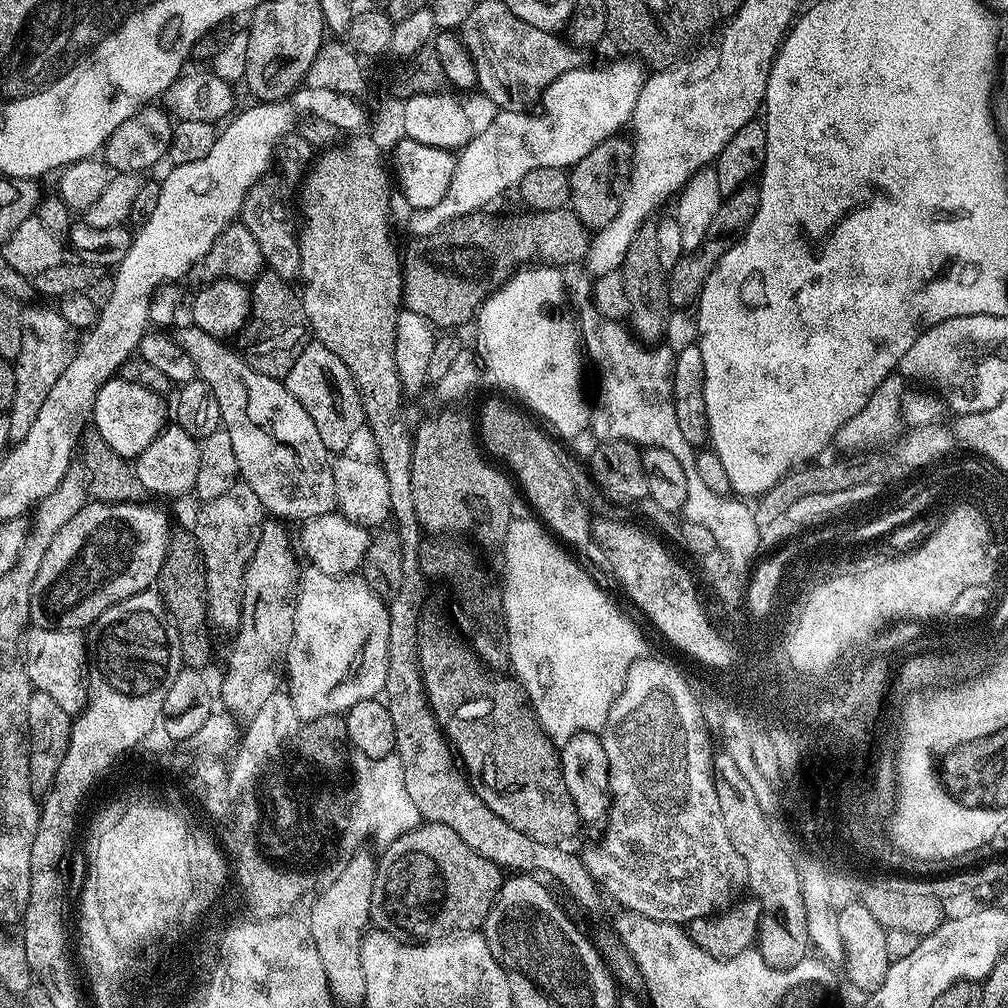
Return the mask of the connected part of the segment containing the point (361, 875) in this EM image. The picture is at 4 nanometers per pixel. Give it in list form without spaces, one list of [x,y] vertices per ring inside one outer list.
[[[365,850],[353,852],[350,862],[340,867],[326,890],[317,894],[311,901],[312,908],[306,913],[310,934],[318,946],[318,955],[322,957],[322,966],[326,966],[328,985],[334,989],[341,1001],[359,1005],[366,994],[366,974],[362,974],[362,950],[364,934],[370,928],[370,902],[374,890],[377,857]]]

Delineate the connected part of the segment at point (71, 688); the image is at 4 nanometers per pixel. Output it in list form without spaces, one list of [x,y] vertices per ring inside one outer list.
[[[29,627],[22,636],[22,659],[35,691],[50,694],[50,698],[54,698],[54,702],[58,702],[58,706],[69,714],[79,713],[86,703],[86,688],[82,683],[82,636],[79,631]]]

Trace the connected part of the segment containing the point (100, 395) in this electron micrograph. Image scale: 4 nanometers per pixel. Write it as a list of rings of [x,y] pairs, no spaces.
[[[113,378],[97,390],[90,420],[98,434],[106,438],[106,446],[110,446],[114,454],[135,458],[140,456],[142,450],[146,450],[146,446],[150,446],[150,442],[154,442],[156,435],[166,427],[170,408],[169,405],[168,408],[164,405],[164,400],[161,393],[146,390],[146,386],[134,386],[134,382]]]

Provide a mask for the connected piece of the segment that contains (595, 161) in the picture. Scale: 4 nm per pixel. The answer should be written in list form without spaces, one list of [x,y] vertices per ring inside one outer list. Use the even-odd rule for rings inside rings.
[[[617,134],[598,142],[586,158],[582,158],[578,163],[572,165],[568,172],[570,178],[570,194],[572,195],[570,207],[578,214],[578,218],[589,230],[599,230],[605,228],[610,222],[614,222],[614,217],[618,215],[620,209],[621,193],[616,192],[612,184],[616,184],[623,178],[631,177],[632,174],[632,150],[634,144],[628,140],[624,134]]]

